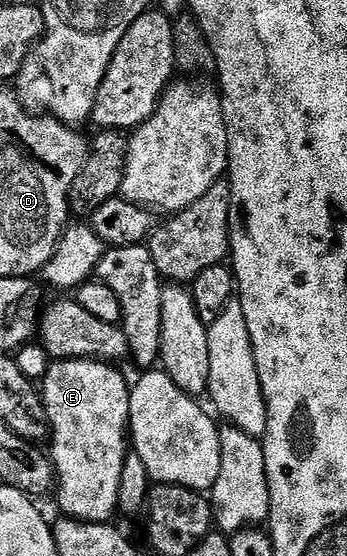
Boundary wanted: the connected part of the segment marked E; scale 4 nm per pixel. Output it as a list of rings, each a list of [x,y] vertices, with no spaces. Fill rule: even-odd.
[[[93,359],[93,360],[60,360],[58,362],[52,363],[50,366],[52,368],[48,370],[47,377],[45,377],[43,380],[43,388],[42,388],[42,384],[41,384],[41,395],[43,398],[43,409],[47,412],[46,422],[47,422],[47,426],[49,429],[49,445],[51,444],[51,452],[50,452],[50,448],[49,448],[49,459],[50,459],[51,463],[54,464],[54,466],[55,466],[55,474],[57,477],[58,491],[60,491],[60,490],[63,491],[63,493],[61,493],[59,496],[59,508],[61,511],[63,511],[60,513],[62,513],[62,515],[64,517],[70,518],[72,520],[83,520],[87,524],[108,523],[108,521],[110,521],[112,519],[110,516],[113,514],[116,515],[117,509],[119,507],[119,487],[121,486],[121,470],[123,469],[123,462],[129,454],[129,444],[128,444],[129,417],[131,414],[131,394],[129,391],[129,380],[128,380],[128,384],[127,384],[126,378],[123,377],[122,374],[119,373],[117,369],[115,369],[118,367],[112,366],[110,363],[104,362],[102,360],[97,360],[97,359]]]

